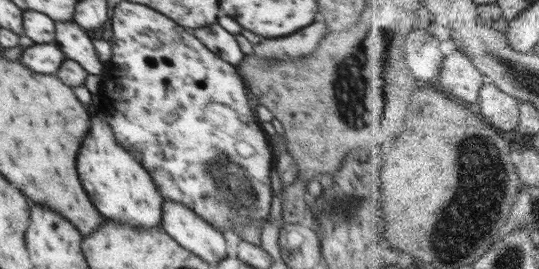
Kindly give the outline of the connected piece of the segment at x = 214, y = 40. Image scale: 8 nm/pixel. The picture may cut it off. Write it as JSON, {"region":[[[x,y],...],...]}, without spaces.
{"region":[[[218,23],[212,27],[202,27],[191,31],[212,54],[220,57],[223,61],[238,66],[244,58],[244,53],[240,51],[236,39],[232,33],[222,29]]]}

